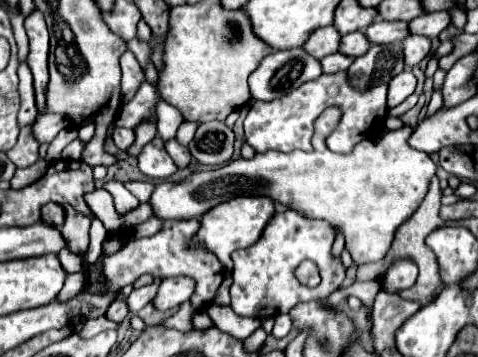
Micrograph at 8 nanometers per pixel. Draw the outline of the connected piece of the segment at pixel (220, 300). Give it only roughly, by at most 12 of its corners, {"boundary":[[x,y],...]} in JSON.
{"boundary":[[225,272],[223,284],[219,286],[214,303],[230,305],[230,286],[233,283],[230,272]]}

